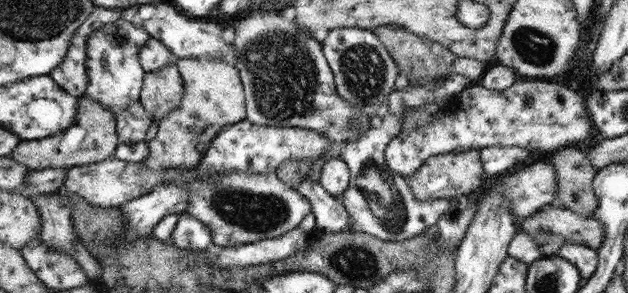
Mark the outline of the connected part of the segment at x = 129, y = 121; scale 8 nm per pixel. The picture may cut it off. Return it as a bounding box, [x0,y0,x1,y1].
[116,101,151,143]

